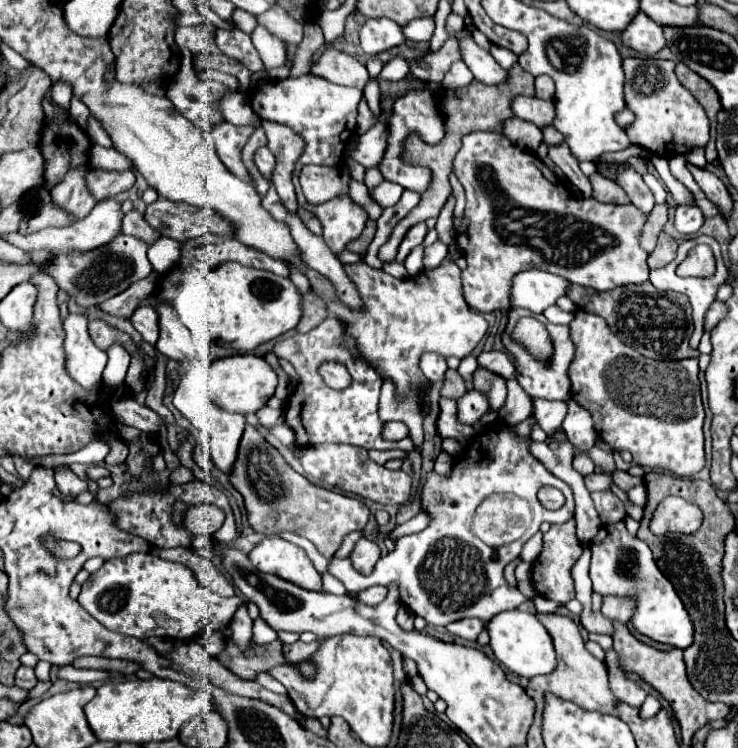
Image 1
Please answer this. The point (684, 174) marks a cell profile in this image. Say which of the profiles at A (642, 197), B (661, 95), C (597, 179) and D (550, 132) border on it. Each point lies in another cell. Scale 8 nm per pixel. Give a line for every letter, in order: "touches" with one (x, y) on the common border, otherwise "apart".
A: apart
B: touches (676, 155)
C: apart
D: apart

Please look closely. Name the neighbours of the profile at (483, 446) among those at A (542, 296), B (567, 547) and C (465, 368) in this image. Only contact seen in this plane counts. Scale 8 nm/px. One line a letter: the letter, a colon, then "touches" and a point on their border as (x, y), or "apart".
A: apart
B: touches (562, 522)
C: apart

